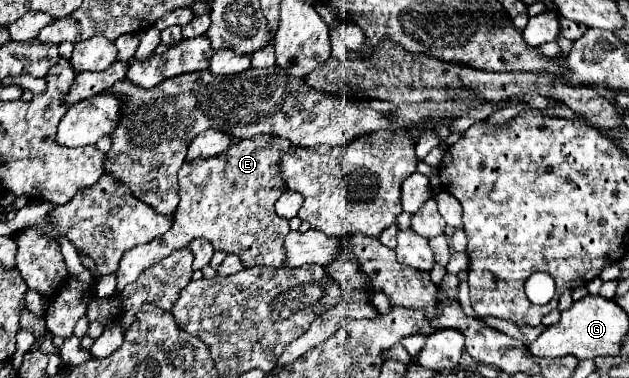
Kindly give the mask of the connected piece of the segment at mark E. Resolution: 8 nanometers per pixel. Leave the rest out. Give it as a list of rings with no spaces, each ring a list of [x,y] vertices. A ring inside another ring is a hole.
[[[252,137],[234,143],[222,155],[184,161],[178,175],[180,207],[174,215],[172,227],[160,239],[146,245],[136,245],[124,253],[116,271],[116,291],[122,291],[128,283],[136,281],[144,269],[168,257],[172,251],[186,247],[198,237],[210,241],[214,251],[240,255],[244,267],[283,267],[286,255],[282,241],[290,227],[286,219],[276,215],[274,203],[286,191],[278,161],[288,149],[290,141],[282,137]]]

